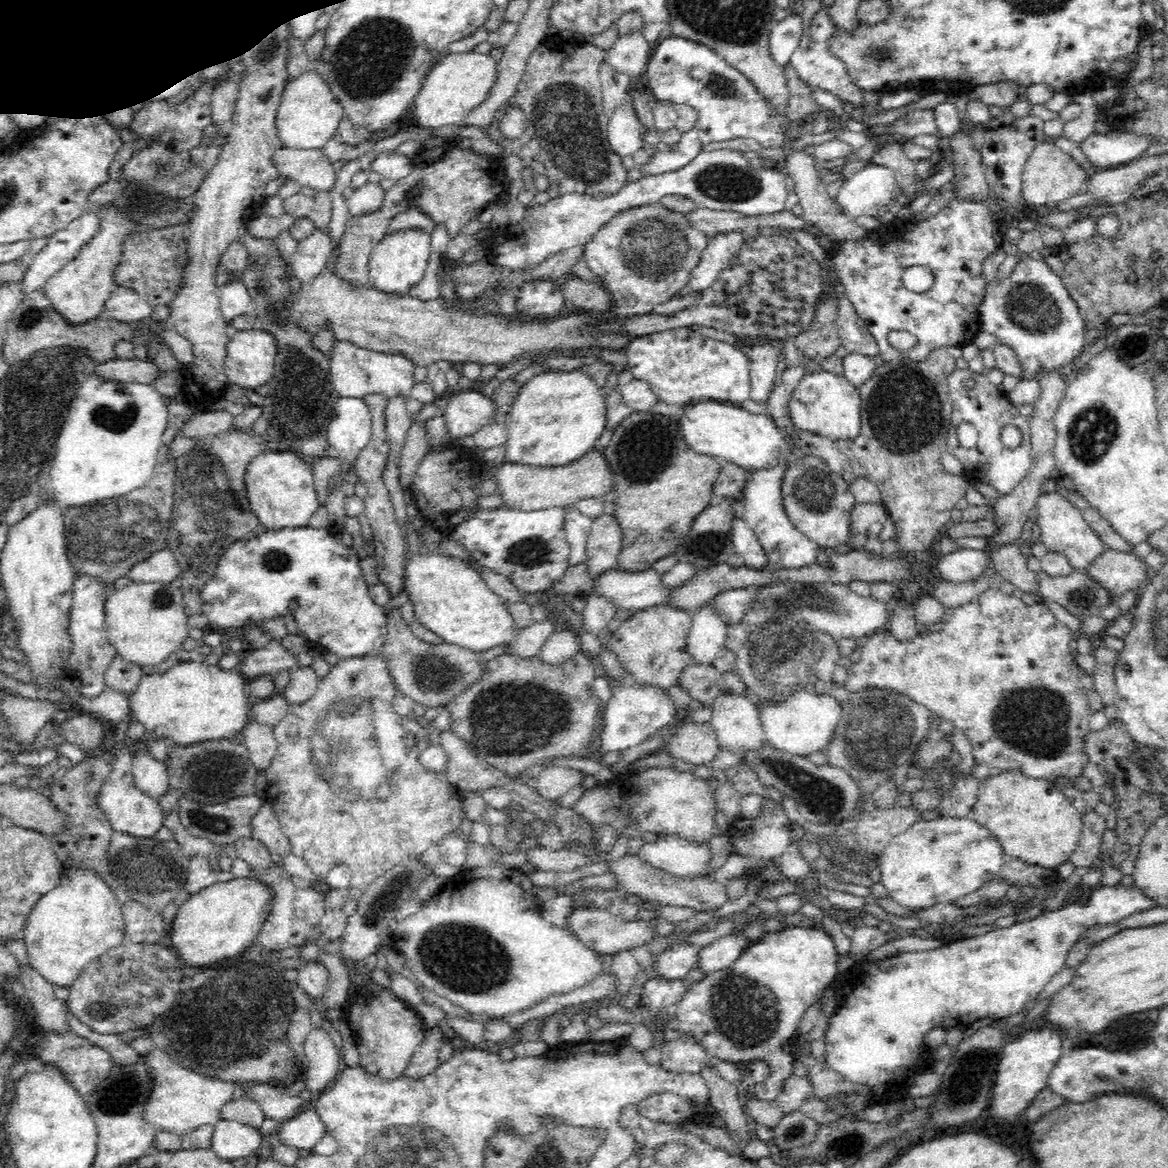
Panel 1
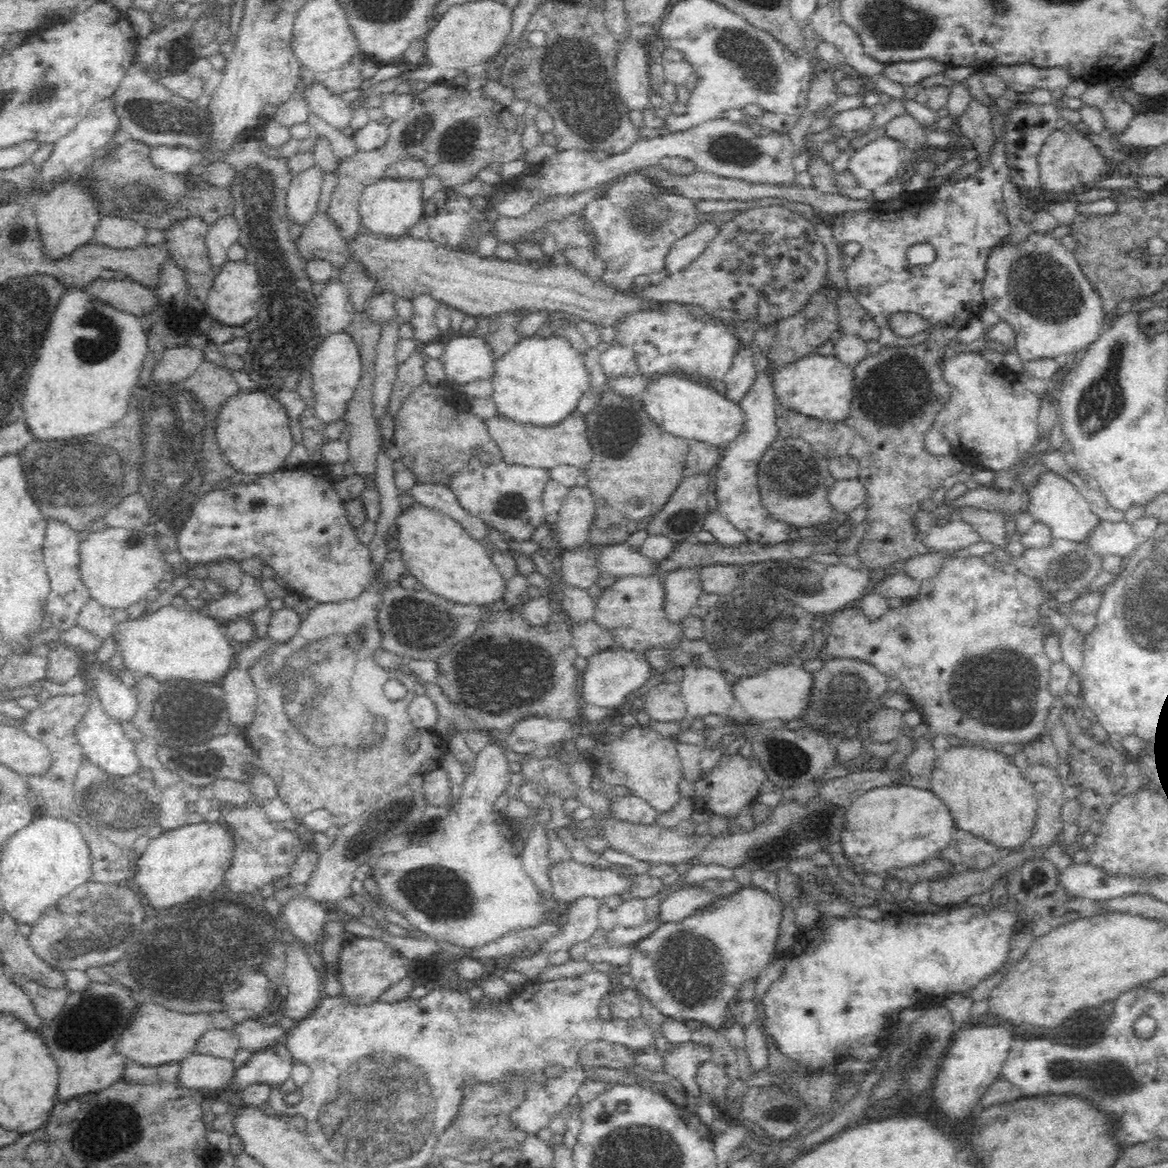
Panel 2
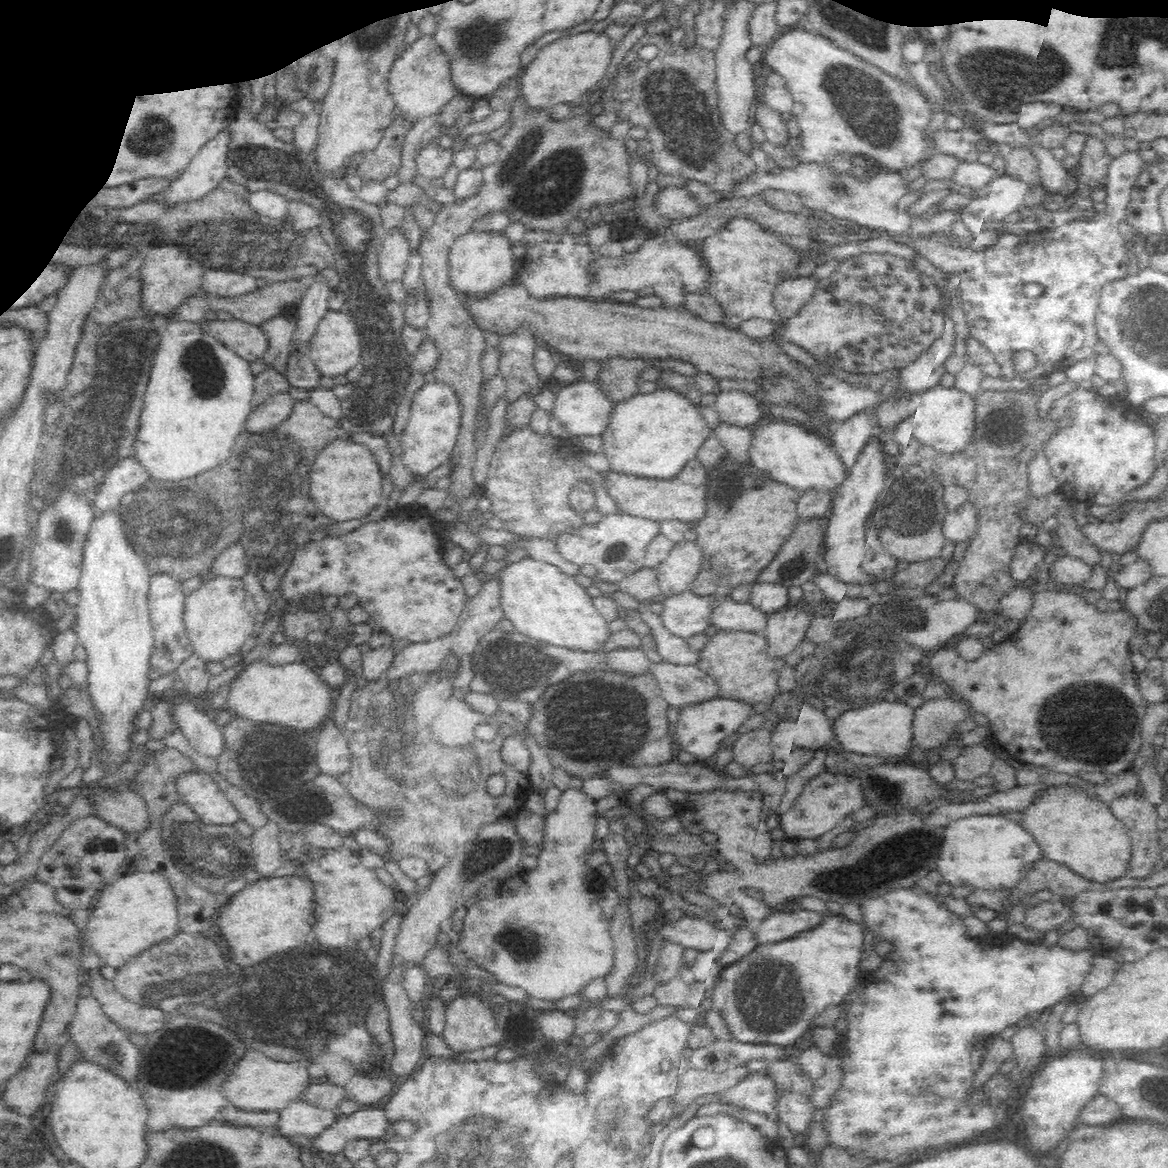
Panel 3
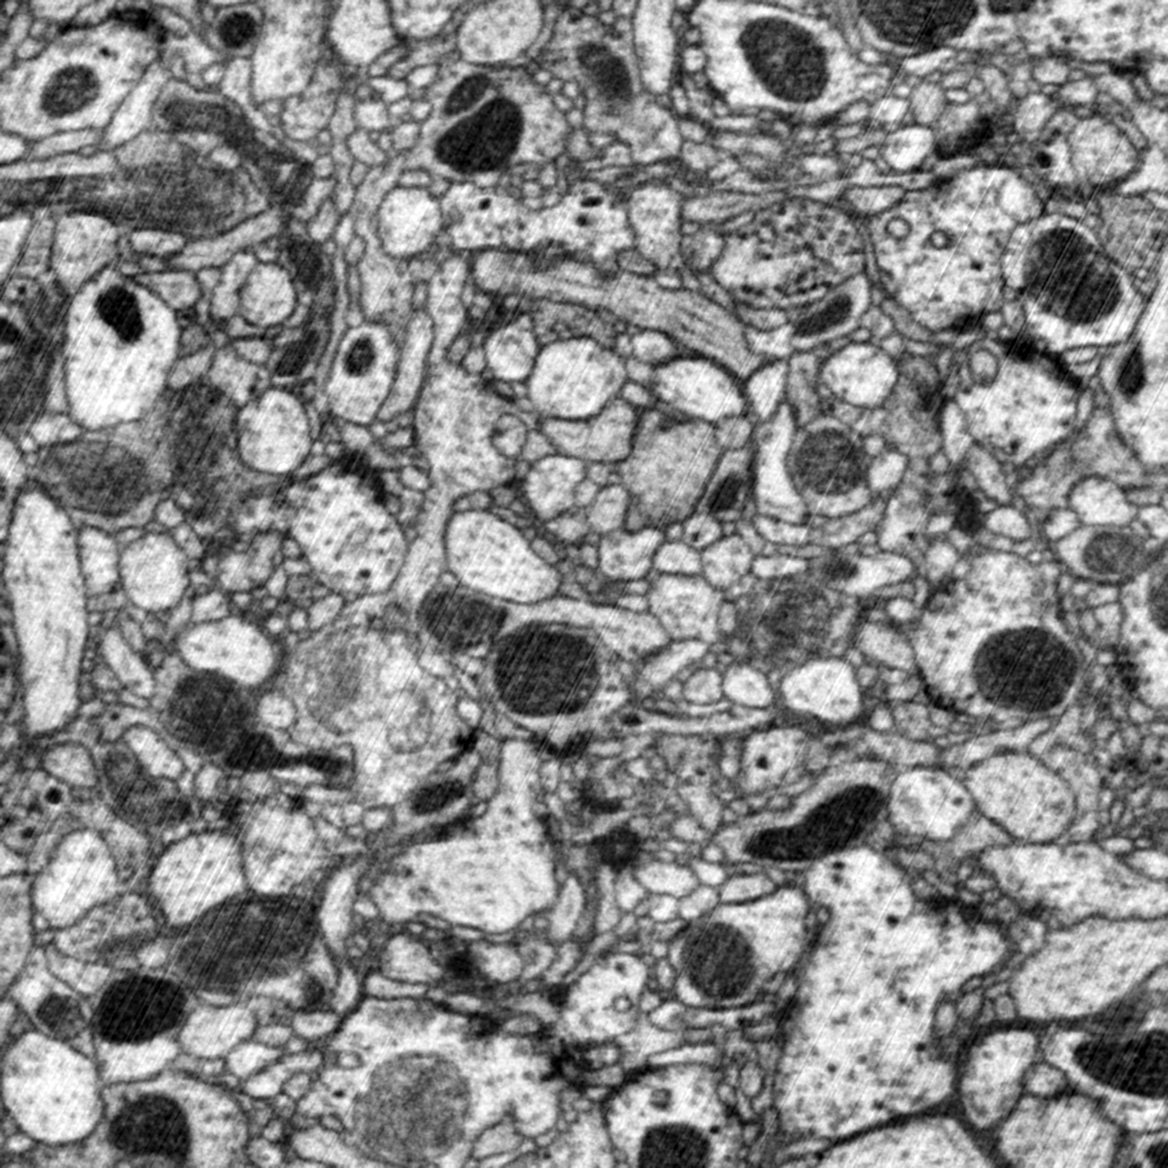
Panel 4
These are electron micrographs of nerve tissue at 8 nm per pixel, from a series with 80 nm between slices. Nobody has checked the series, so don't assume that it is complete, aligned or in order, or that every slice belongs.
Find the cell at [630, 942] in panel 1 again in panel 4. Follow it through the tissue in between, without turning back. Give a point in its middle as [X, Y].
[678, 880]

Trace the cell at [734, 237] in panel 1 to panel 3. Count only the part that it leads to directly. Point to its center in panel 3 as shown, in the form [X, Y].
[788, 298]

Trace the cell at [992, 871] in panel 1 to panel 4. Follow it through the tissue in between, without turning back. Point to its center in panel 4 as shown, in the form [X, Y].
[928, 803]

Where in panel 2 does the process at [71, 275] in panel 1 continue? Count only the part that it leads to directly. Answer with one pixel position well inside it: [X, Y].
[66, 219]

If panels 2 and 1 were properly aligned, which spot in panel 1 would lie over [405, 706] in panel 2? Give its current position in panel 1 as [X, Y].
[423, 758]

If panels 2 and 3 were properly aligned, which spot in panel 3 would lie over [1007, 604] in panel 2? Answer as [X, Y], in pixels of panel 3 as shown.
[1105, 642]

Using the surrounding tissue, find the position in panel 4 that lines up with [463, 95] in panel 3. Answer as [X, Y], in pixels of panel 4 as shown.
[397, 45]

